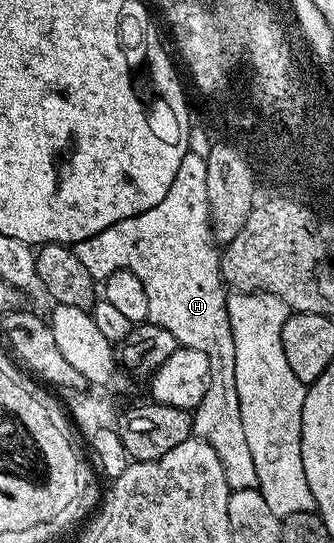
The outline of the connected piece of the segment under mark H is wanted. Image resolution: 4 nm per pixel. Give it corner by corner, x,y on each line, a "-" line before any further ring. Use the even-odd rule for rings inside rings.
191,151
185,155
179,166
179,174
175,174
171,182
171,190
167,190
159,206
151,206
151,210
143,214
123,218
101,232
96,232
91,238
83,238
78,244
72,245
72,249
75,258
83,262
87,274
91,274
94,282
105,281
120,268
131,270
131,274
135,274
135,278
143,282
143,290
147,290
148,323
163,326
163,330
171,330
180,347
207,354
209,389
207,394
203,394
197,407
192,409
193,436
207,442
207,446
211,446
211,450
219,454
229,489
239,491
256,488
255,458
251,458
251,450
247,447
243,414
239,414
239,390
235,390
235,338
231,334
231,322
227,318
227,285
221,279
219,248
214,243
213,227
209,224
205,157

